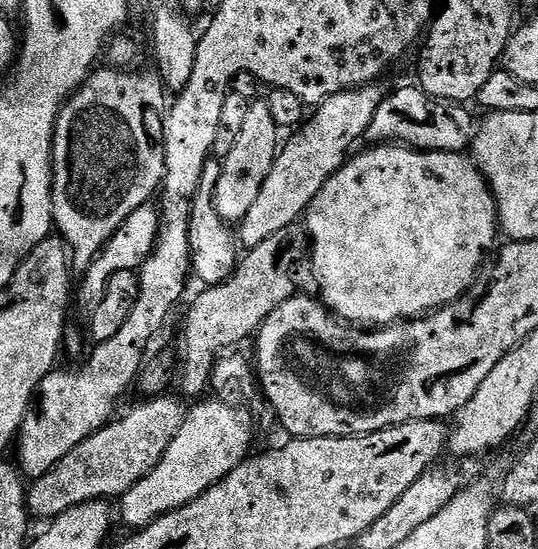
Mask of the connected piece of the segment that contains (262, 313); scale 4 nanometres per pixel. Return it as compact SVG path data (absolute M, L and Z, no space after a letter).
M298 223L283 227L283 231L275 231L271 239L263 239L259 247L248 250L238 260L237 269L222 285L210 285L200 290L202 293L194 299L193 306L190 307L189 314L185 317L185 350L181 353L181 361L179 357L179 385L181 381L181 389L187 396L193 397L192 399L200 398L204 394L201 392L207 387L210 388L213 380L213 366L224 354L221 352L231 348L232 345L239 344L240 341L247 340L248 337L250 340L260 329L262 323L269 318L271 311L275 311L275 307L287 303L287 299L295 296L293 268L296 267L297 260L304 253L306 256L310 245L309 234L304 224Z

